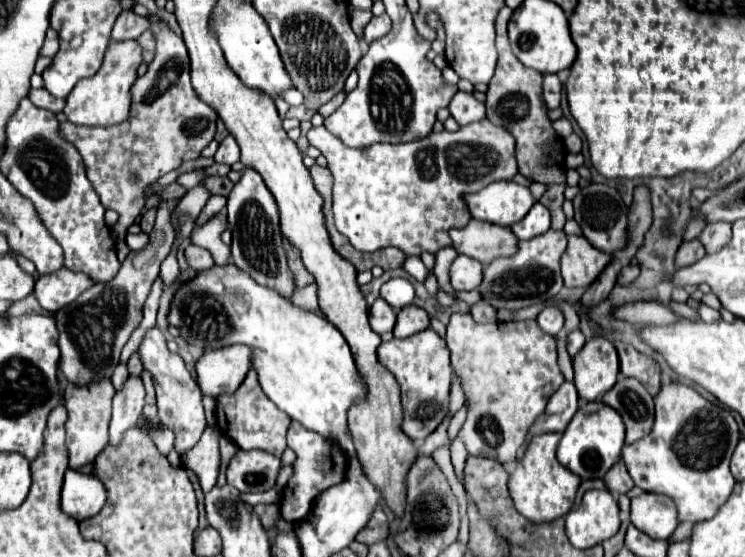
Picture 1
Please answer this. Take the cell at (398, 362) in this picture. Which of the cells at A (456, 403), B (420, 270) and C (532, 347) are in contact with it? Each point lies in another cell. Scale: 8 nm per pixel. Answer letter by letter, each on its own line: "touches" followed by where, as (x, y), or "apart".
A: touches (448, 398)
B: apart
C: touches (450, 358)

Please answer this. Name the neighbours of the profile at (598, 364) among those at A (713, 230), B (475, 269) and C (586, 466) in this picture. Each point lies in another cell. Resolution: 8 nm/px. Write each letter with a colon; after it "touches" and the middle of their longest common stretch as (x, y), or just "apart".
A: apart
B: apart
C: touches (590, 401)

